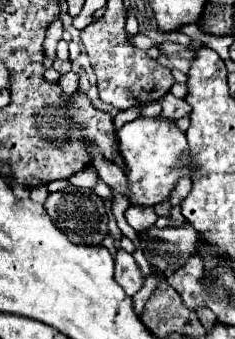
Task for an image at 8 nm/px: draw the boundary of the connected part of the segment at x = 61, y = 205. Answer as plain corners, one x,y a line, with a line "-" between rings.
67,185
63,191
51,193
43,203
43,207
47,209
55,225
63,229
63,233
67,233
69,241
73,241
75,245
101,245
103,237
107,235
107,213
103,201
91,189
79,189

